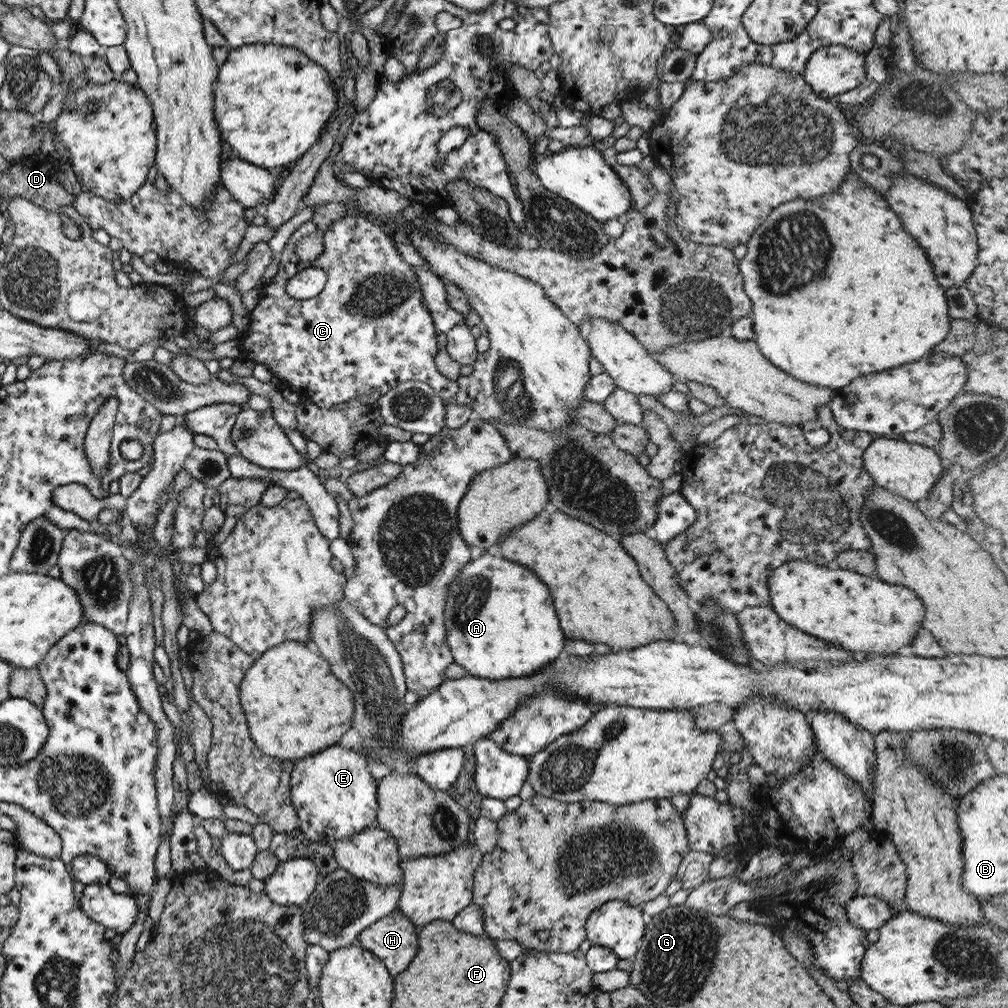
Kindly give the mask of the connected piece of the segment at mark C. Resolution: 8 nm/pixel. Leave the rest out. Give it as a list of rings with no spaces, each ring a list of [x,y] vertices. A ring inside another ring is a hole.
[[[347,214],[325,228],[321,236],[321,255],[313,262],[301,262],[296,256],[295,244],[315,229],[313,222],[303,222],[279,253],[278,272],[269,284],[259,290],[259,302],[246,316],[249,329],[237,339],[241,358],[269,368],[279,382],[284,382],[293,392],[307,392],[311,403],[322,409],[356,397],[365,400],[372,397],[376,389],[383,395],[395,385],[409,380],[428,384],[439,399],[446,403],[452,401],[458,385],[441,376],[435,368],[437,333],[431,313],[421,301],[421,289],[414,269],[403,262],[392,240],[372,224],[371,218]],[[309,267],[321,269],[326,275],[325,285],[317,296],[295,300],[285,293],[285,284],[297,272]]]

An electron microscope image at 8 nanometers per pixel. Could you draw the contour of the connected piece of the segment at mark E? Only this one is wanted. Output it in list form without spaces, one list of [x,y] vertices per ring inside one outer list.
[[[329,746],[303,759],[293,760],[290,772],[290,804],[298,819],[298,828],[307,839],[333,846],[337,839],[345,839],[359,831],[375,824],[377,798],[375,798],[376,783],[369,769],[366,758],[361,752],[341,746]]]

